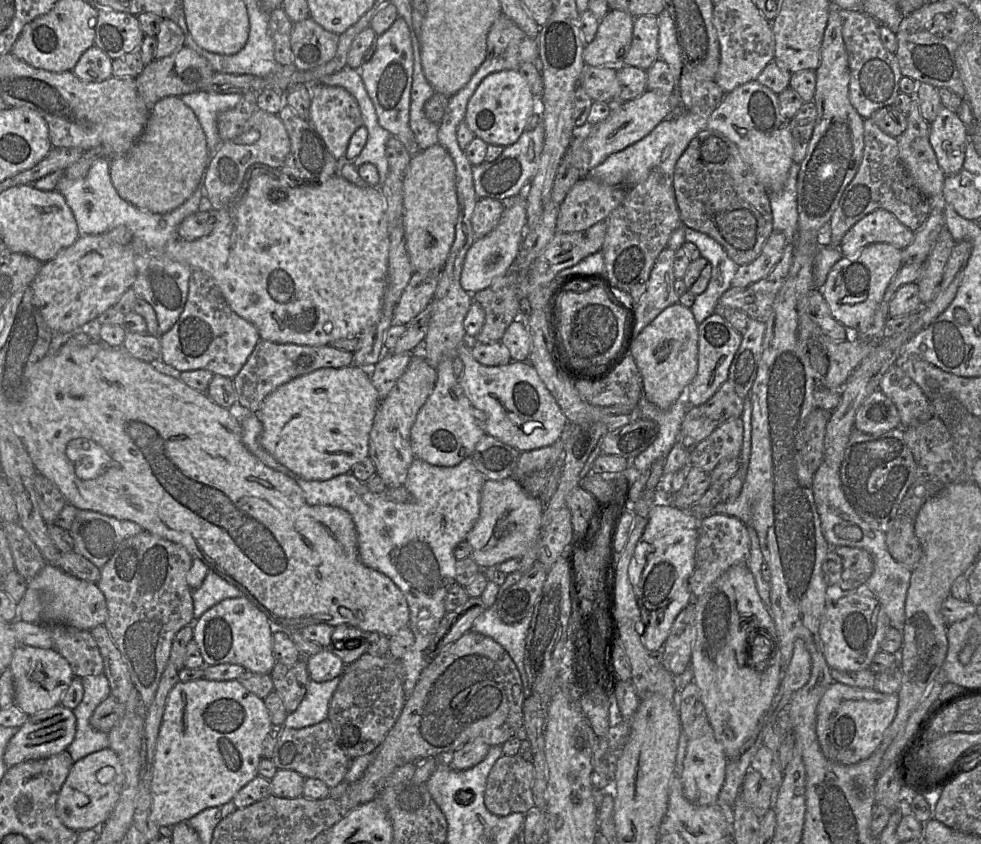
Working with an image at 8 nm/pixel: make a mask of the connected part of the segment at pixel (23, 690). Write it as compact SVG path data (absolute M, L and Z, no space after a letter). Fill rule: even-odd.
M18 645L13 652L9 668L14 680L14 703L28 716L59 705L75 677L67 660L54 648Z

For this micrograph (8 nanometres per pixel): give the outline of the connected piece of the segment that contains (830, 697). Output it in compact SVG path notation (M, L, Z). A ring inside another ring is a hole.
M834 682L821 697L816 716L816 733L824 756L849 765L869 758L883 740L898 708L898 693L883 694L875 689L859 689Z

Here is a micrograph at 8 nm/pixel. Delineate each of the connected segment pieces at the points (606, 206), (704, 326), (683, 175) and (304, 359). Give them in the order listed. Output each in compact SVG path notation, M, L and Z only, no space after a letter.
M582 176L568 191L559 207L556 230L561 233L584 231L605 220L627 195L623 187Z
M714 313L698 324L698 365L697 373L686 389L685 398L691 406L700 406L715 395L718 389L728 380L729 368L734 356L742 342L742 333L737 332L733 326L721 315Z
M702 130L690 141L676 162L673 190L682 226L713 238L724 248L729 258L739 266L754 261L774 231L770 195L750 166L742 159L736 144L716 130Z
M260 339L241 370L233 378L237 402L250 412L255 413L269 394L290 380L319 368L341 368L351 365L353 365L353 353L330 345L279 344Z

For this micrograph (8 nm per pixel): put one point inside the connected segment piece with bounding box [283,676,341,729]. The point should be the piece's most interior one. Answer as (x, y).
(313, 709)

